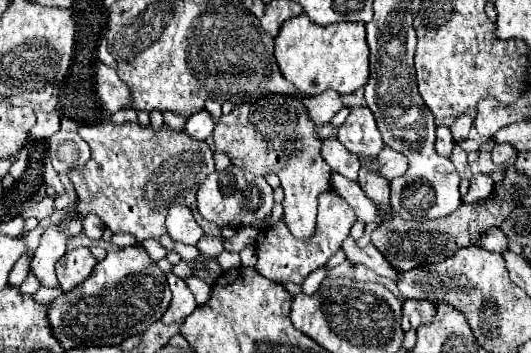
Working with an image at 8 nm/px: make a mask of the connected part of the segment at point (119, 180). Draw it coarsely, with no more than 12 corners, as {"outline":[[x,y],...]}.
{"outline":[[82,125],[68,171],[78,209],[156,239],[212,285],[216,257],[174,243],[176,203],[198,213],[212,149],[182,131]]}

